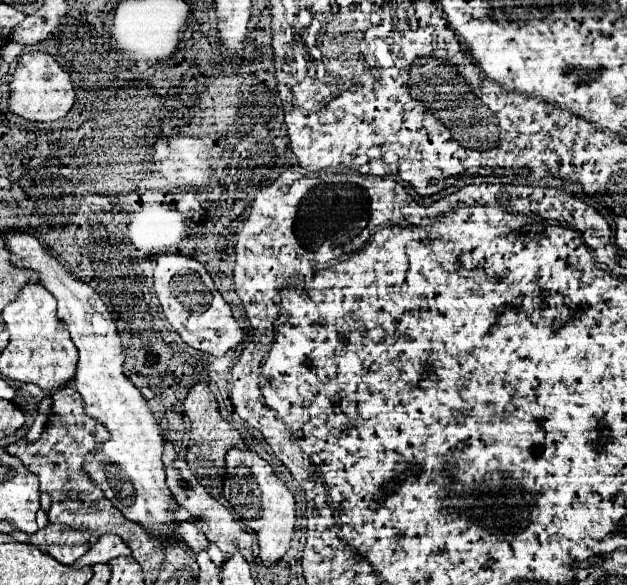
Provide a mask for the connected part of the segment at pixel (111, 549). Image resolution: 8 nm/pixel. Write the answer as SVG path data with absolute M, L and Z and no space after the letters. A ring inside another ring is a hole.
M105 533L105 535L99 537L97 543L91 545L91 549L89 549L83 557L79 557L79 559L73 563L73 567L81 569L81 567L85 567L85 565L109 563L111 559L115 559L115 557L119 557L119 555L131 557L131 551L129 551L127 543L125 543L119 535L115 535L115 533Z

